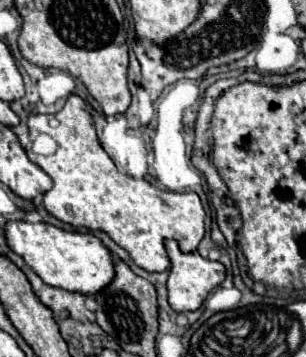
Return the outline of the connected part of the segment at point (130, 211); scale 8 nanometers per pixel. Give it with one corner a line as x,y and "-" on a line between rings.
68,96
64,108
58,114
36,114
28,118
30,128
30,140
34,140
38,134
48,134
56,140
58,148
52,156
38,156
28,150
28,158
36,162
52,180
54,186
44,194
44,208
58,220
72,224
76,228
88,228
88,230
102,230
106,232
120,248
124,248
130,258
136,262
136,266
148,270
148,272
164,272
170,266
164,240
174,238
182,252
196,252
202,236
204,236
204,208
196,192
170,192
160,190
152,186
150,182
136,180
124,172
118,172
112,158
104,152
104,148
98,142
92,116
86,112
86,104
80,96

